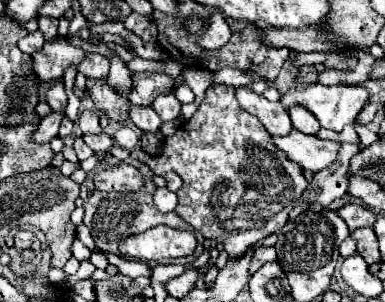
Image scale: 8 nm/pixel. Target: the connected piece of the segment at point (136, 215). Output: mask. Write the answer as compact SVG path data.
M127 159L129 165L137 167L145 179L145 185L143 189L139 191L129 191L129 193L117 193L117 191L99 191L95 189L93 185L93 173L95 171L89 171L87 173L87 179L81 183L81 199L83 201L83 209L85 209L85 215L83 215L83 223L87 227L91 227L93 231L93 239L97 241L97 247L103 249L103 251L111 251L111 253L117 253L117 245L123 237L129 237L129 235L137 235L137 233L143 233L147 229L153 229L157 225L167 225L167 227L173 227L173 229L179 229L179 231L191 231L191 225L187 225L179 215L175 213L159 213L153 205L153 193L155 193L155 185L151 181L153 173L147 169L147 165L143 165L141 161L137 159Z

